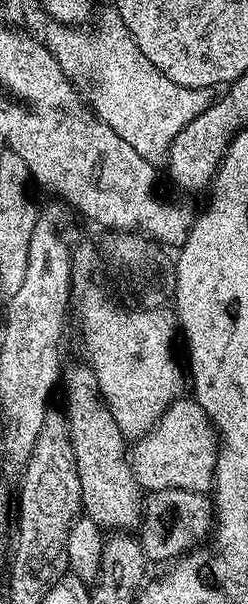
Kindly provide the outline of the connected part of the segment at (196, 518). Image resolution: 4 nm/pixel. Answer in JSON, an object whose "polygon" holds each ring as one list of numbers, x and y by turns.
{"polygon":[[161,489,150,492,143,500,143,518,139,521,137,538,152,564,166,564,186,555,191,548,200,546,212,531,213,503,204,492]]}

